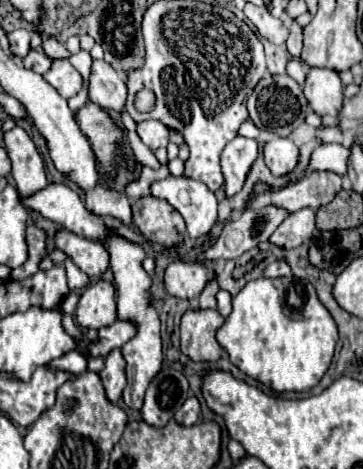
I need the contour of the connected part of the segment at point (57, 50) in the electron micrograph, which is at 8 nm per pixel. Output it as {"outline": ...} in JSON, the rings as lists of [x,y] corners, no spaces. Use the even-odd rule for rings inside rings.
{"outline":[[[44,37],[42,47],[44,47],[44,51],[46,51],[46,55],[48,55],[50,59],[56,59],[56,57],[64,57],[64,59],[68,59],[68,57],[70,57],[70,53],[64,49],[62,43],[58,43],[58,39]]]}

